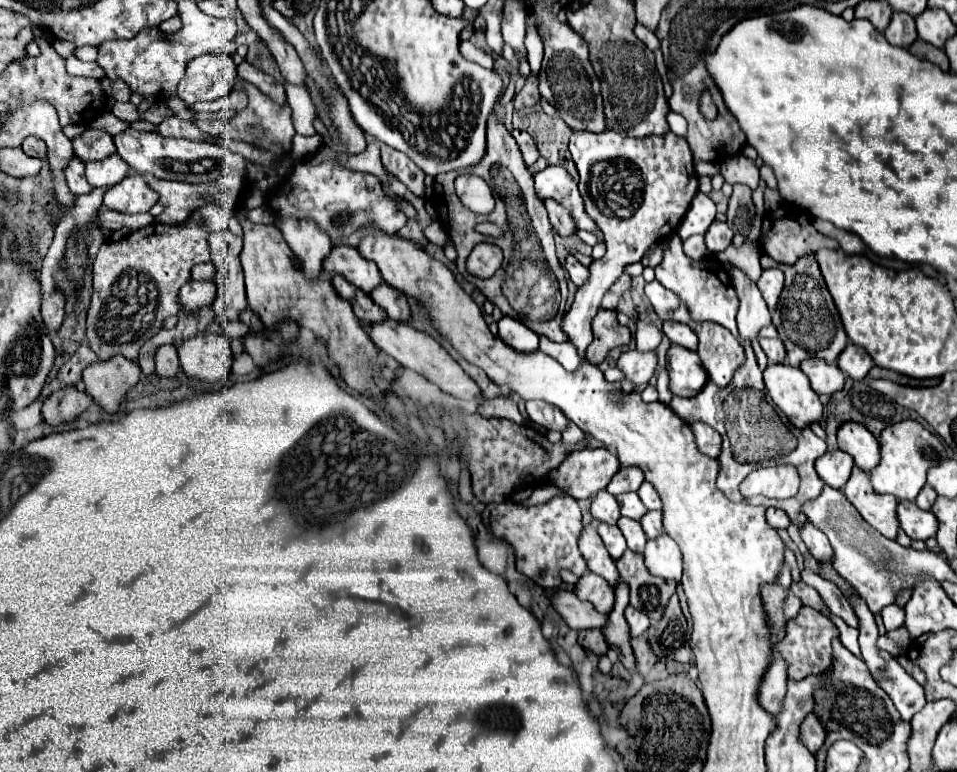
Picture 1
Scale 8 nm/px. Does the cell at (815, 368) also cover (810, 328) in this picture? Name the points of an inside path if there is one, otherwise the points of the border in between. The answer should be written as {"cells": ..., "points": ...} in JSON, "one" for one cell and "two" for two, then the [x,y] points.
{"cells":"two","points":[[799,367],[802,361],[805,361],[809,358],[820,358],[826,361],[826,363],[837,364]]}

